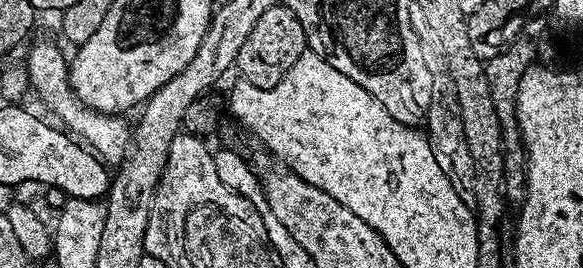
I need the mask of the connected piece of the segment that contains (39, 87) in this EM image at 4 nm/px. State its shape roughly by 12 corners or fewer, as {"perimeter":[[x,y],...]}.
{"perimeter":[[38,44],[24,67],[33,95],[107,165],[132,144],[121,115],[83,105],[67,57]]}

